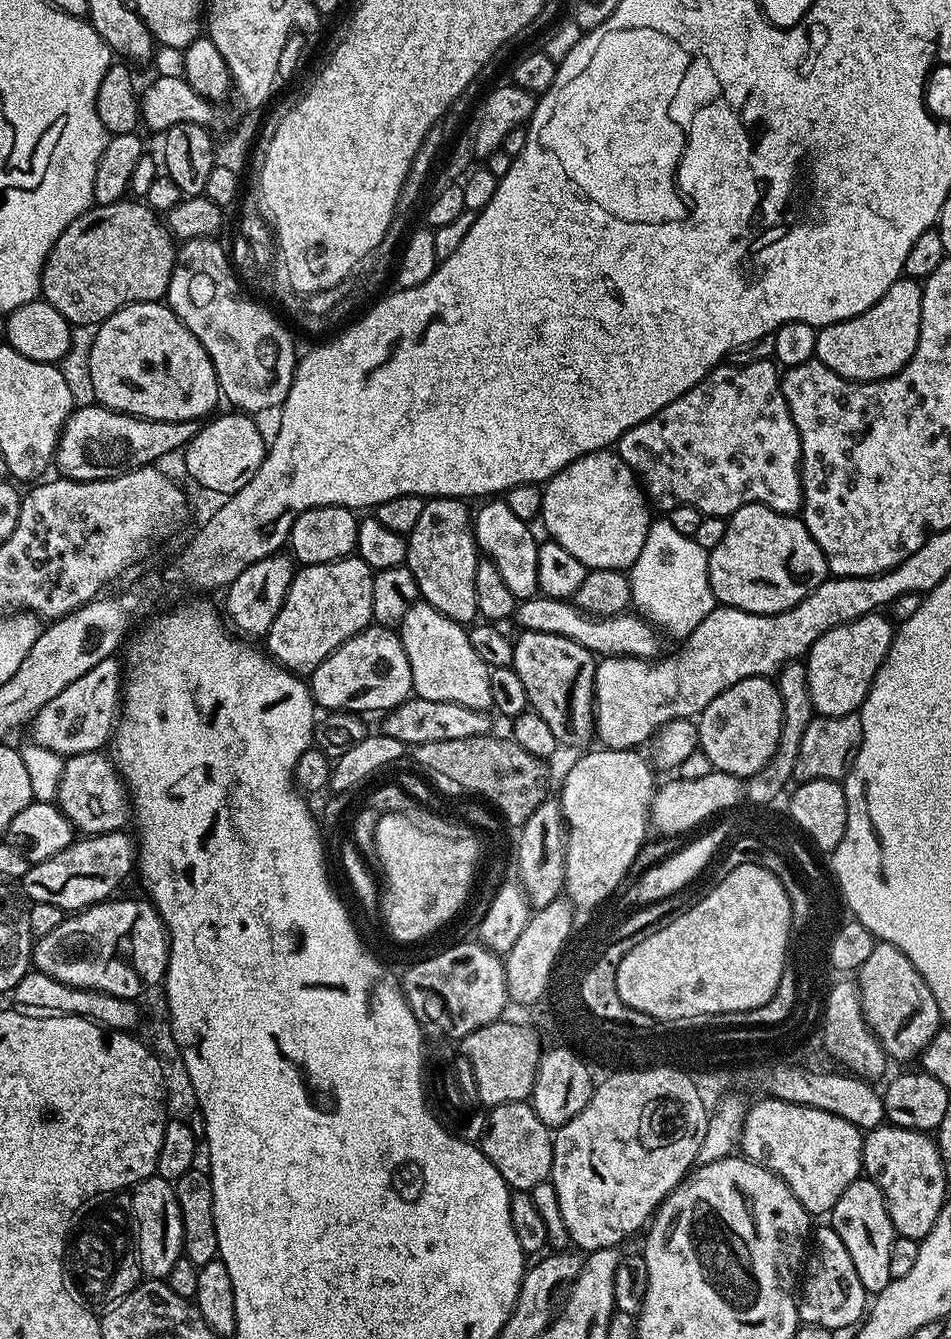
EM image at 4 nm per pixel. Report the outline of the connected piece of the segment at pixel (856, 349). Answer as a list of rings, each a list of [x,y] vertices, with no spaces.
[[[901,278],[870,306],[862,314],[858,314],[849,320],[843,320],[837,324],[828,324],[819,329],[816,334],[816,355],[815,359],[821,360],[834,374],[838,374],[847,380],[885,380],[887,376],[895,376],[902,371],[910,362],[914,350],[918,346],[920,337],[920,323],[922,322],[922,284],[919,280]]]

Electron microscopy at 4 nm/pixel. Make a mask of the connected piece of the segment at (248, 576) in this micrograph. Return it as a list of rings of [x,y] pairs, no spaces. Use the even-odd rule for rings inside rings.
[[[279,551],[273,556],[254,562],[254,566],[246,566],[246,570],[242,570],[242,574],[238,574],[238,578],[234,578],[234,582],[228,585],[223,593],[223,596],[225,595],[223,611],[226,613],[227,623],[241,637],[267,637],[270,626],[274,618],[278,618],[278,610],[282,610],[282,602],[292,585],[294,575],[292,564],[294,565],[293,557]]]

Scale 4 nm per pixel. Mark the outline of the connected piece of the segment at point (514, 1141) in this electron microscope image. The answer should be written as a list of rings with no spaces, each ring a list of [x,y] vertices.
[[[522,1100],[495,1105],[487,1115],[488,1127],[478,1144],[480,1151],[494,1162],[494,1170],[502,1174],[509,1189],[531,1193],[534,1186],[551,1177],[553,1133],[538,1118],[531,1103]]]

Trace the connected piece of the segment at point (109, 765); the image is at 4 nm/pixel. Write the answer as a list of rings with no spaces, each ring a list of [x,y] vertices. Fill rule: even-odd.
[[[103,751],[74,754],[67,757],[63,764],[60,781],[56,784],[54,803],[72,823],[73,829],[89,836],[121,831],[125,827],[124,823],[130,820],[130,797],[111,755]]]

